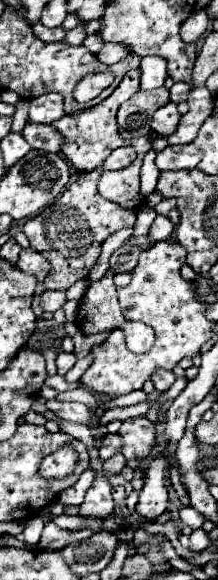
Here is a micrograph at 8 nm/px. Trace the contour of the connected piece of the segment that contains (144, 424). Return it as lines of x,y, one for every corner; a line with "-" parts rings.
127,418
119,434
123,436
121,454
127,460
147,456
155,444
155,424
147,418

